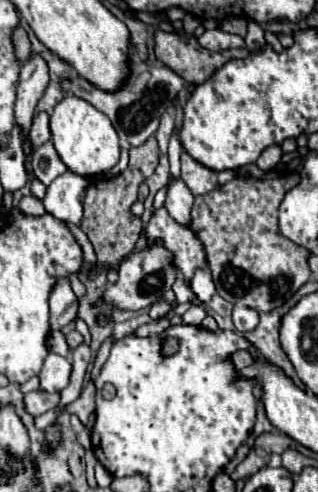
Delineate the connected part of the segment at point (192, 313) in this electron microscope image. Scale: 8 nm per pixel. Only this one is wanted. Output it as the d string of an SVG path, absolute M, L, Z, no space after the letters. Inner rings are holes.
M194 304L183 316L182 323L186 325L200 326L206 317L206 311L199 305Z

